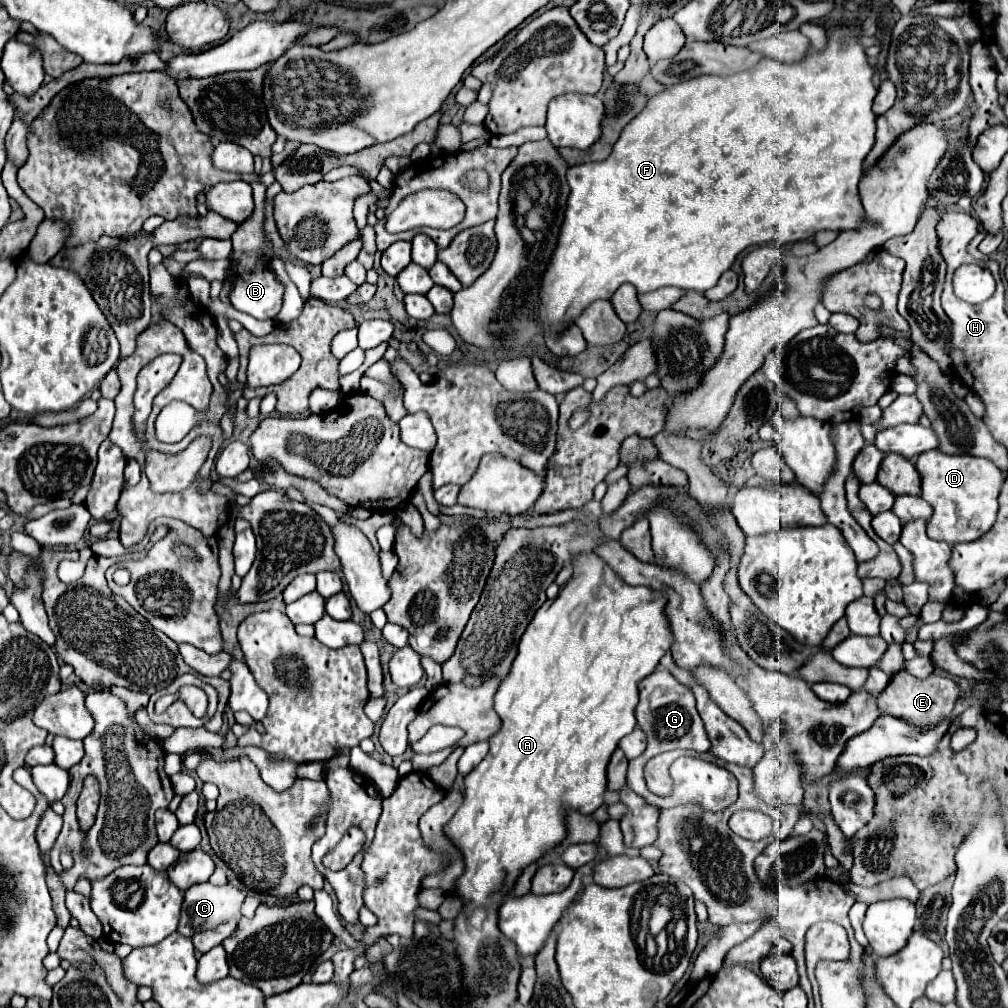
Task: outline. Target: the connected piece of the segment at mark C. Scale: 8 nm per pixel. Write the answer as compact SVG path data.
M198 883L192 885L184 895L184 909L178 933L192 937L198 931L216 929L218 925L240 919L240 909L246 895L232 883L212 885Z

